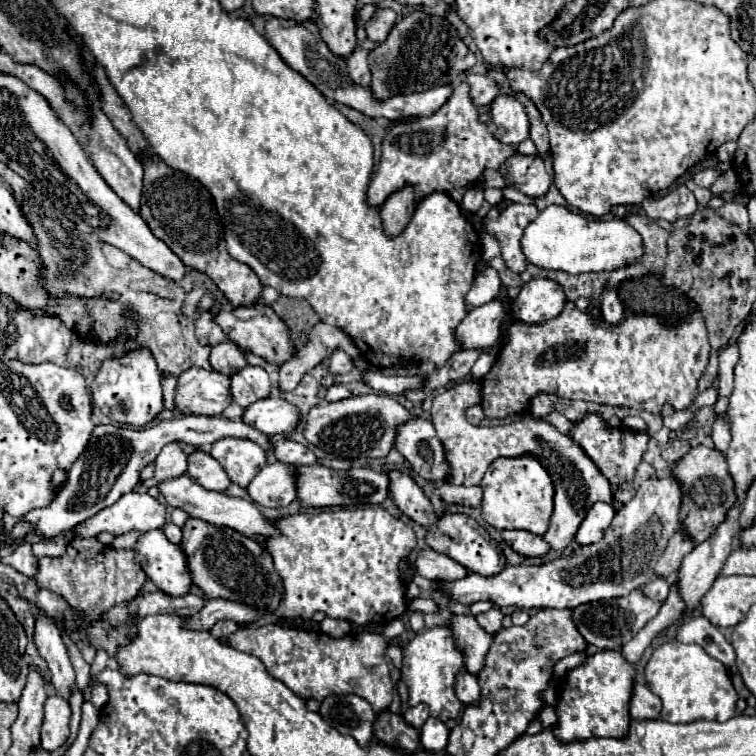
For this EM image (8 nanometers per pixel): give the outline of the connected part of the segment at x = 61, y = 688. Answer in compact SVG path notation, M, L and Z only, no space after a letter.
M36 614L32 640L36 644L36 650L50 668L52 688L58 696L68 700L70 688L74 686L74 668L68 658L68 650L58 626L54 626L54 622L50 622L50 618L46 618L44 614Z

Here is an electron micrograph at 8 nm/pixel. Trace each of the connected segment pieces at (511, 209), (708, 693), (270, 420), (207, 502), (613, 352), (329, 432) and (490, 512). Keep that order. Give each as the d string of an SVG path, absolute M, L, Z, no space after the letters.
M508 204L498 218L484 218L482 232L492 234L502 246L502 258L510 270L522 272L526 268L526 258L520 248L520 238L534 218L538 216L538 208L534 204Z
M664 642L646 666L646 684L662 700L662 720L684 724L698 718L726 722L736 714L738 694L726 668L698 644Z
M268 396L250 404L242 420L266 436L286 436L298 426L298 408L280 396Z
M182 474L182 476L166 480L166 482L160 482L158 490L160 490L160 496L164 496L166 504L170 504L172 508L186 510L190 516L206 520L214 526L228 526L228 528L232 528L232 530L236 530L244 536L274 536L274 534L278 534L278 528L274 528L270 524L270 520L266 520L258 512L254 502L240 500L240 498L230 498L228 494L220 494L220 492L212 492L212 490L204 490L188 474Z
M566 302L564 310L548 322L514 322L508 328L508 342L488 376L482 380L482 406L486 418L506 418L524 412L532 396L552 392L566 400L590 400L596 404L644 410L656 416L662 414L664 404L670 404L674 410L686 410L698 396L698 380L708 366L710 352L706 320L698 306L692 312L678 314L672 324L664 316L636 312L626 312L622 322L610 324L602 316L594 318L588 312L580 312L574 302Z
M368 394L368 396L352 396L348 400L338 402L322 402L314 406L308 414L308 424L304 428L304 436L308 442L316 444L328 454L338 458L356 460L356 458L382 458L394 448L394 438L398 434L398 426L410 422L412 412L386 394Z
M532 456L494 460L486 470L480 486L484 490L482 518L496 530L518 528L538 536L542 536L548 530L554 486L548 472Z

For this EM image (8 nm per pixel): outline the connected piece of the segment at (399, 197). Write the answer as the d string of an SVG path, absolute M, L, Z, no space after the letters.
M404 186L386 198L380 206L380 216L388 236L398 236L406 228L414 214L414 206L414 186Z

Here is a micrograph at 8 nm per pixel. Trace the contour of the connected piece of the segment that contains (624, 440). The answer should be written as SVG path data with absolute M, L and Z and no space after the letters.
M594 414L576 422L570 436L584 448L584 452L594 460L594 464L600 468L600 472L612 484L624 484L626 480L630 480L634 476L634 470L640 464L642 454L648 446L648 440L650 440L646 432L632 432L632 430L620 432L620 430L614 430L614 428L606 428L602 418L594 416Z

